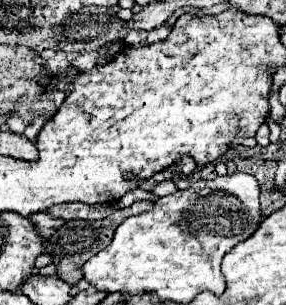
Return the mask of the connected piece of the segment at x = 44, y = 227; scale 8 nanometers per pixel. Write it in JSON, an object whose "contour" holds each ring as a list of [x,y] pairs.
{"contour":[[[43,211],[43,213],[35,213],[35,215],[31,215],[29,219],[37,225],[41,237],[51,237],[51,235],[65,223],[63,219],[57,219],[57,217],[53,217],[53,215],[45,213],[45,211]]]}

